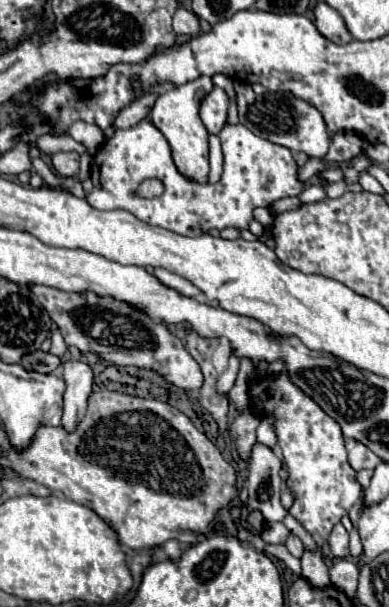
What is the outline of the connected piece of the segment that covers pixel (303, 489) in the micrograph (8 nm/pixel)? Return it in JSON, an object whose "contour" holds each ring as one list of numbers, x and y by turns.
{"contour":[[283,372,281,376,267,376,253,384,249,390,251,398,257,400,257,410,277,418,275,432,283,452,283,462,287,464,287,488,295,502,289,514,299,520,305,530,311,532,319,544,317,552,305,552,301,558,303,578,309,578,313,586,329,586,329,570,321,560,321,546,327,542,333,526,349,512,349,508,359,500,361,486,355,480,355,470,347,462,347,450,343,444,343,434,339,424,329,418,309,396,305,396]]}

